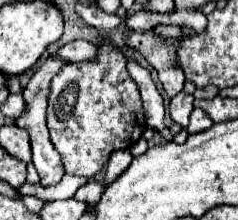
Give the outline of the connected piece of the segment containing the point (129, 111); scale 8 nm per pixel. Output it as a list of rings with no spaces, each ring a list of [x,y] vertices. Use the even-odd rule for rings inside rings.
[[[109,43],[99,47],[99,61],[95,63],[67,63],[51,83],[49,107],[47,107],[47,127],[51,131],[51,143],[61,155],[61,163],[67,175],[93,177],[107,165],[109,155],[119,149],[131,147],[147,129],[145,115],[141,109],[141,95],[137,83],[127,71],[127,59]]]

